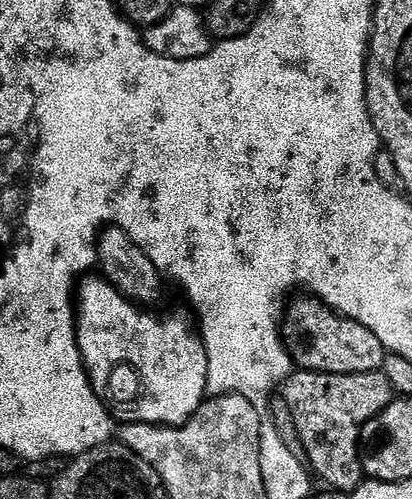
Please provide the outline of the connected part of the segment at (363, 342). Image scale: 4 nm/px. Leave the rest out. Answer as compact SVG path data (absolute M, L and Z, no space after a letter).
M305 297L291 301L288 306L288 346L293 361L301 369L315 370L317 374L373 374L383 369L382 361L388 357L388 351L373 330L343 318L318 298Z

